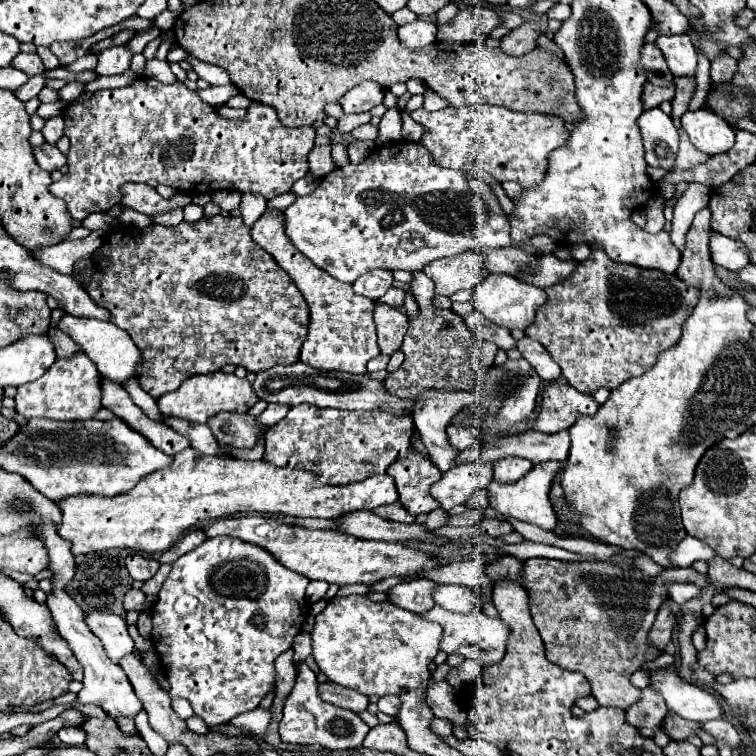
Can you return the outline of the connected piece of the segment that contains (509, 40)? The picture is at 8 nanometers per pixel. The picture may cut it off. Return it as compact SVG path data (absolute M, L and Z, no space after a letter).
M526 22L520 28L514 28L508 36L500 40L500 50L510 56L522 56L536 46L536 38L540 36L540 28L534 22Z

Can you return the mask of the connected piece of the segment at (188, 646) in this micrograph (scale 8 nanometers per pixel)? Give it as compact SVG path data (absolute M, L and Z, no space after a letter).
M216 536L216 538L208 538L204 540L198 548L194 548L192 552L180 556L174 564L172 564L172 570L166 578L166 582L162 584L162 590L158 594L158 602L152 606L150 610L150 616L152 616L152 624L154 624L154 630L152 630L152 642L154 642L154 648L160 656L160 662L164 666L164 674L172 686L170 690L170 696L184 696L186 700L190 700L196 716L200 716L208 726L220 726L220 724L226 724L230 722L234 716L242 714L242 712L250 712L254 708L260 706L262 698L272 690L276 688L276 668L274 668L274 660L292 648L292 642L296 638L296 634L300 632L302 628L302 622L306 618L306 612L308 612L308 604L306 604L306 586L308 586L308 578L284 568L278 560L274 560L266 550L262 550L260 546L256 544L248 544L248 542L242 542L242 540L234 540L234 538L228 538L228 536Z

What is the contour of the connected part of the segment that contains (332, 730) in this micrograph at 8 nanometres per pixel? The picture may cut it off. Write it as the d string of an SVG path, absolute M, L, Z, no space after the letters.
M302 662L298 666L298 678L294 690L290 692L284 704L284 716L280 720L280 740L286 744L318 744L326 750L352 750L362 746L362 740L368 734L368 726L360 720L358 714L350 710L342 710L330 702L320 700L318 696L318 680L316 674Z

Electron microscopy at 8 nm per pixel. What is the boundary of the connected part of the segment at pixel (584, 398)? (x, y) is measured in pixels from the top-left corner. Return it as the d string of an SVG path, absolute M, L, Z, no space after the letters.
M552 382L542 392L540 412L530 428L548 434L568 430L578 420L578 416L592 416L598 408L598 402L590 394L580 394L570 384Z

